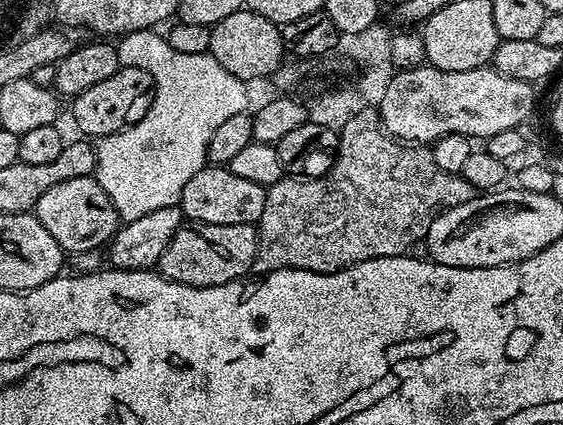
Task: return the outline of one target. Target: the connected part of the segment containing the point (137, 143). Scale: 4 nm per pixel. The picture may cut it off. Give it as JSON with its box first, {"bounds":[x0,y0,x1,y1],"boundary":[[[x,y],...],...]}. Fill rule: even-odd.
{"bounds":[93,52,248,223],"boundary":[[[209,52],[171,53],[169,57],[167,62],[149,63],[154,89],[146,115],[124,130],[103,134],[96,142],[93,177],[108,192],[108,200],[112,200],[123,223],[156,212],[156,208],[178,206],[184,184],[207,165],[206,147],[212,132],[224,120],[248,110],[247,83],[232,76]]]}

